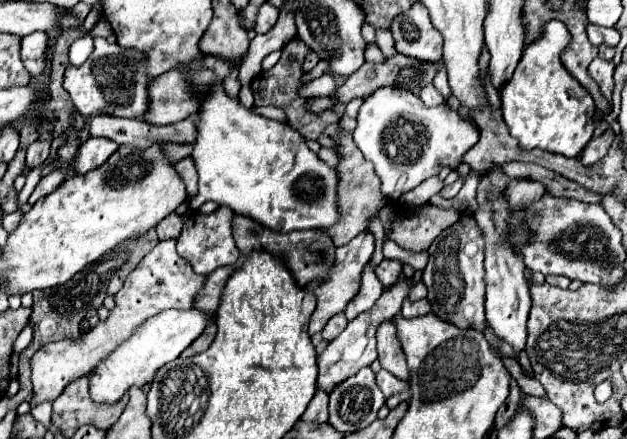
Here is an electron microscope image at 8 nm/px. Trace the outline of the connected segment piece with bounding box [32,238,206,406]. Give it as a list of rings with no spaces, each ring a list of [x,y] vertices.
[[[174,238],[158,242],[154,250],[148,252],[144,260],[128,274],[122,290],[116,294],[116,308],[110,312],[106,322],[100,322],[96,328],[90,328],[78,340],[60,340],[46,344],[32,356],[32,406],[44,400],[54,400],[70,380],[94,370],[96,364],[100,364],[100,360],[104,360],[114,348],[118,348],[122,340],[126,342],[148,318],[168,308],[194,308],[198,292],[204,288],[204,284],[206,276],[192,272],[188,260],[176,252]]]

